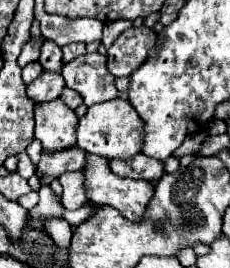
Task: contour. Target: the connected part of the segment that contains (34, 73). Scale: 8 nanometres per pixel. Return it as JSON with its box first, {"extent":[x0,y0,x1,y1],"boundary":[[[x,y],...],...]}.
{"extent":[23,61,43,83],"boundary":[[[35,61],[35,63],[29,63],[29,65],[23,67],[23,81],[25,81],[25,83],[31,83],[31,81],[37,79],[41,73],[43,73],[41,63],[37,63],[37,61]]]}

